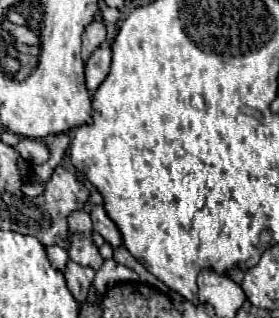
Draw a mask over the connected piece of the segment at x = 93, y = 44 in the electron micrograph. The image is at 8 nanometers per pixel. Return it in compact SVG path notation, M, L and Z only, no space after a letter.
M92 22L82 36L82 58L84 62L88 62L88 58L92 56L92 52L106 40L106 28L102 22Z

